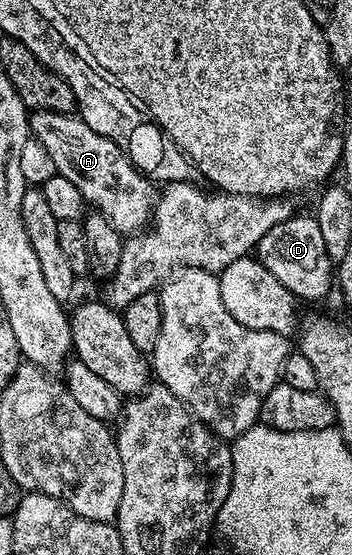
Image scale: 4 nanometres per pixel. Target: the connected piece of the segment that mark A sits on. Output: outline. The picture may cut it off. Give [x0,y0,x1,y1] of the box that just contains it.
[30,109,156,235]

